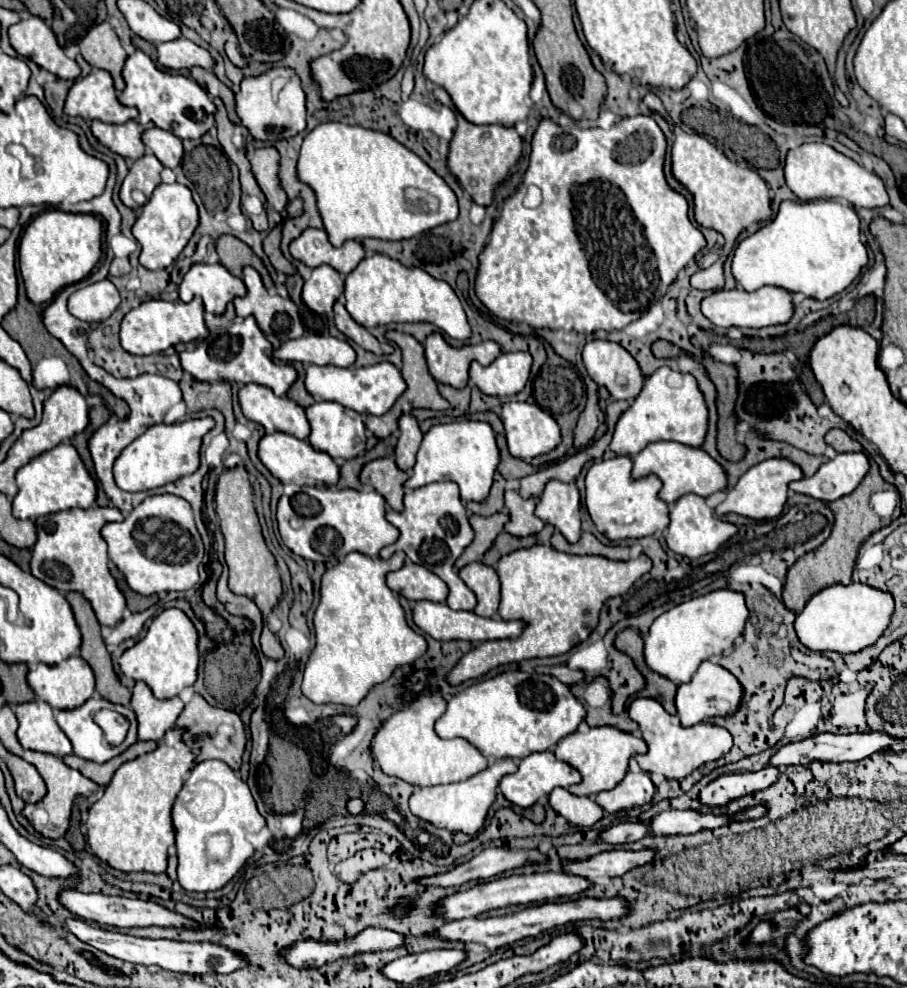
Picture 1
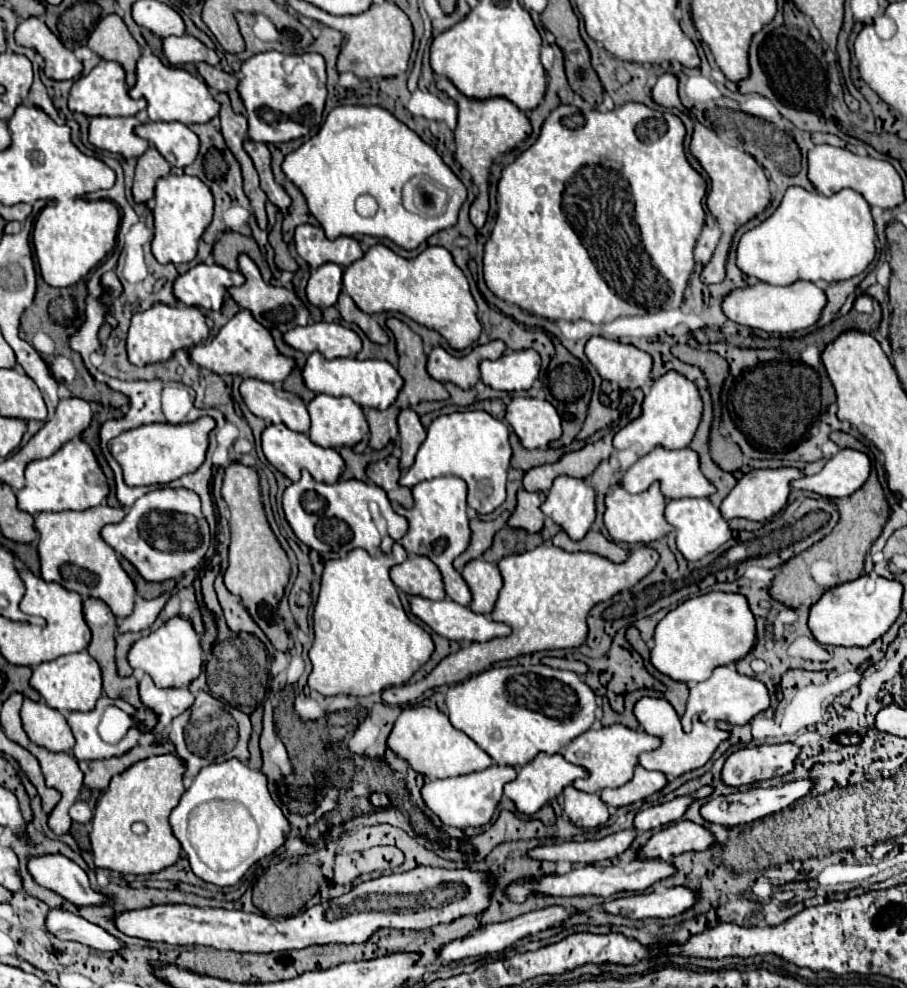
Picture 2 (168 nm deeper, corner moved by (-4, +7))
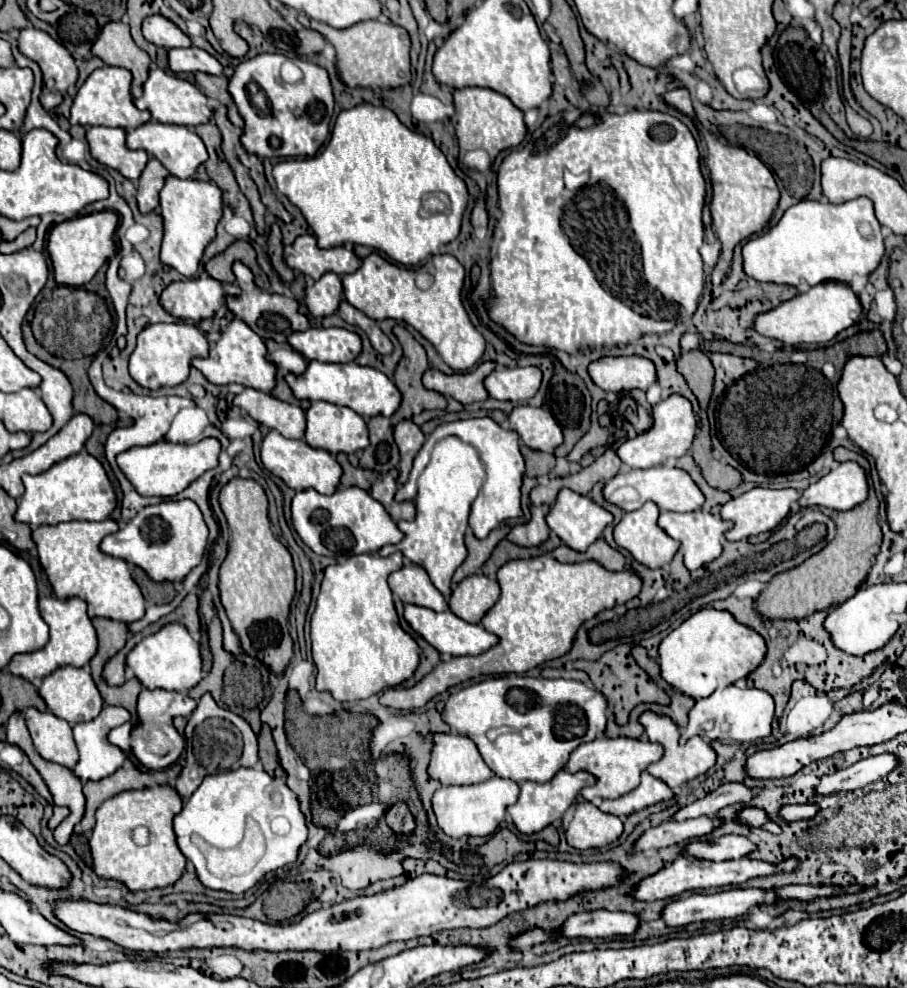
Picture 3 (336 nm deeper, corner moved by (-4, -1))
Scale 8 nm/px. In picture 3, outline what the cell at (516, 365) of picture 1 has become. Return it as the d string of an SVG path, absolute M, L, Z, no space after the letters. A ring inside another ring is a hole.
M502 366L484 378L484 386L492 398L510 402L526 402L538 392L540 382L542 372L536 366L524 366L524 368Z

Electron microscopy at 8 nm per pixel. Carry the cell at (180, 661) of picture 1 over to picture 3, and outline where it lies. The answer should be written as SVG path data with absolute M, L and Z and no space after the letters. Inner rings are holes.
M166 624L152 636L146 636L134 650L128 654L126 664L132 668L134 676L150 690L174 690L174 692L188 692L202 680L202 660L198 642L192 640L188 630L182 624Z

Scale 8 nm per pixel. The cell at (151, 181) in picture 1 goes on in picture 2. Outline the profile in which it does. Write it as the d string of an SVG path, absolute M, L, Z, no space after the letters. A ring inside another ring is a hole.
M150 146L136 164L136 176L134 176L134 186L132 194L138 204L146 204L148 200L154 198L154 188L156 180L162 176L170 174L170 164L164 160L164 156Z

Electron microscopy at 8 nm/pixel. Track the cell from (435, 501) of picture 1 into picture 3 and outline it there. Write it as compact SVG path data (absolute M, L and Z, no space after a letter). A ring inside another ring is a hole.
M444 438L432 450L432 460L418 478L418 496L416 504L416 518L414 520L400 520L398 528L406 534L400 544L384 546L380 556L390 556L400 550L408 560L422 566L428 574L432 584L450 598L452 594L452 574L466 558L464 534L468 528L468 514L470 506L484 482L484 468L480 466L480 458L472 446L460 442L458 438Z

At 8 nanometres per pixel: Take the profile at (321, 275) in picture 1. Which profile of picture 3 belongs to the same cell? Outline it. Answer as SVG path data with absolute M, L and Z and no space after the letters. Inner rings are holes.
M328 272L306 290L306 306L314 316L330 316L338 310L342 300L342 280L338 274Z

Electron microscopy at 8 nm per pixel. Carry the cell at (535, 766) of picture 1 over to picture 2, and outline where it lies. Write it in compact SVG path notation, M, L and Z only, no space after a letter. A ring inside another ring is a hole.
M538 754L530 764L522 766L518 770L518 776L514 782L508 782L504 786L504 794L516 804L516 810L520 814L526 814L526 816L532 816L536 814L542 806L546 806L552 798L560 796L564 792L566 786L570 786L576 778L586 778L588 772L582 768L582 766L576 766L576 764L570 764L566 762L560 754L554 754L554 756L548 756L548 754Z

